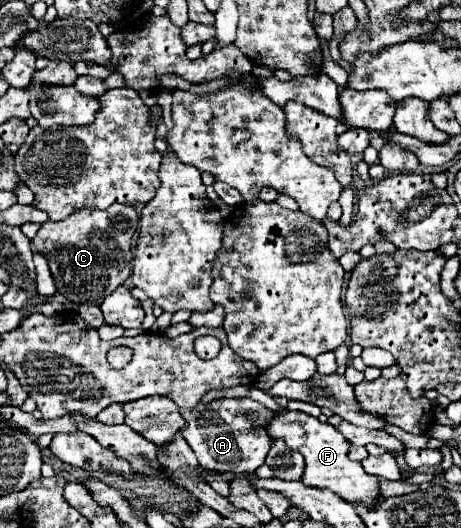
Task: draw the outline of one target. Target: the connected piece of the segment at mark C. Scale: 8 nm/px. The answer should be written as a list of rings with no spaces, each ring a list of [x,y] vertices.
[[[132,205],[120,207],[118,215],[110,215],[108,211],[100,209],[82,209],[62,221],[46,221],[42,223],[40,231],[32,239],[32,245],[38,249],[40,255],[48,259],[54,283],[58,293],[62,293],[68,301],[74,303],[92,303],[100,305],[106,295],[110,295],[116,287],[120,287],[132,271],[132,241],[138,229],[138,211]]]

